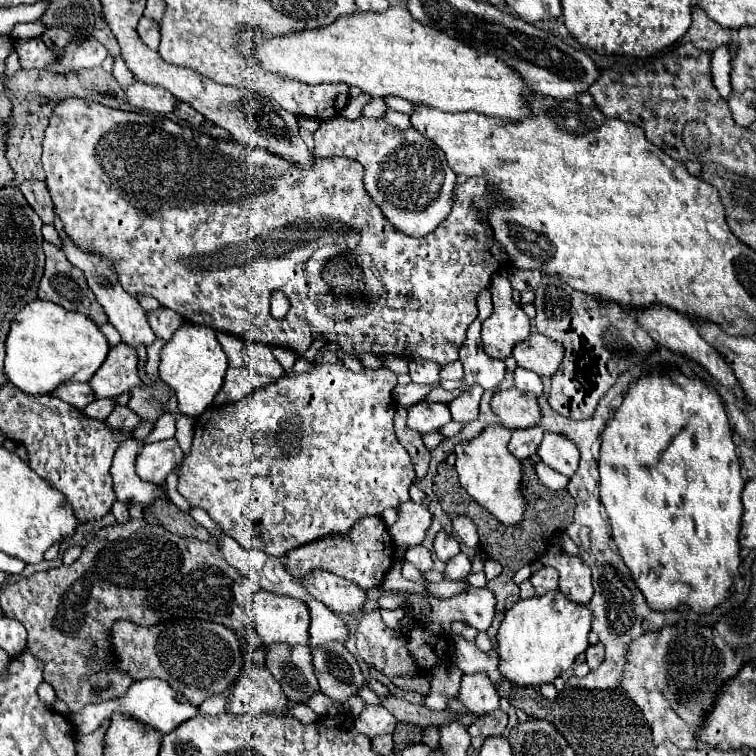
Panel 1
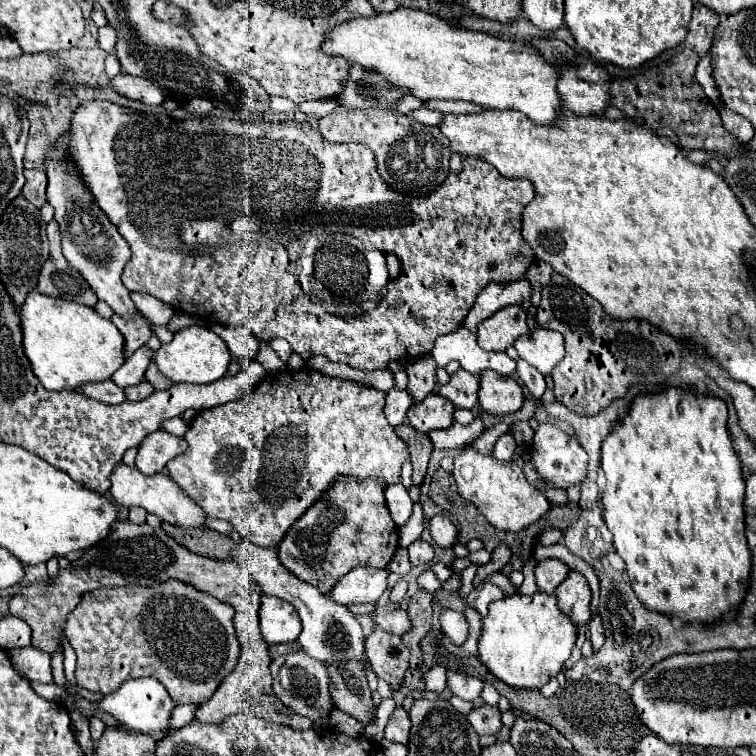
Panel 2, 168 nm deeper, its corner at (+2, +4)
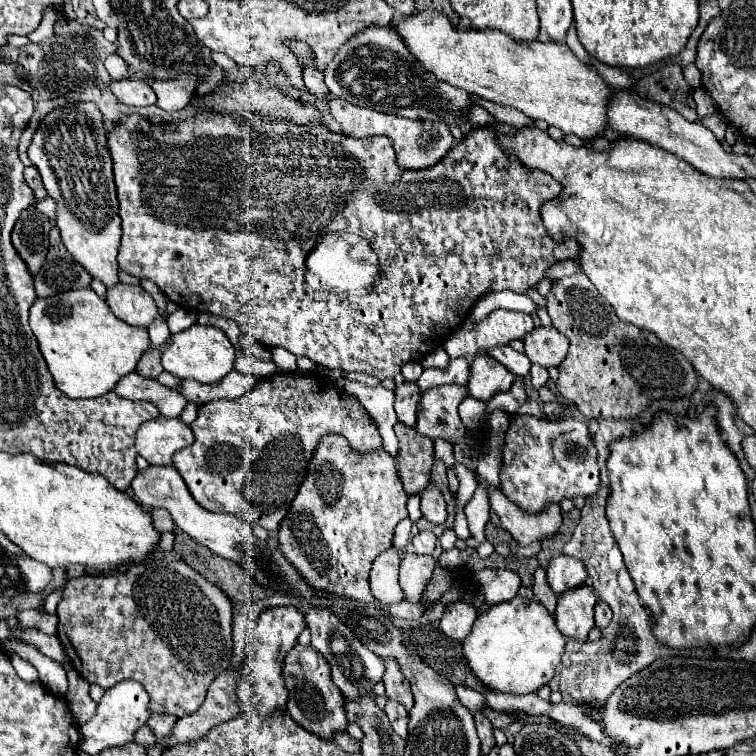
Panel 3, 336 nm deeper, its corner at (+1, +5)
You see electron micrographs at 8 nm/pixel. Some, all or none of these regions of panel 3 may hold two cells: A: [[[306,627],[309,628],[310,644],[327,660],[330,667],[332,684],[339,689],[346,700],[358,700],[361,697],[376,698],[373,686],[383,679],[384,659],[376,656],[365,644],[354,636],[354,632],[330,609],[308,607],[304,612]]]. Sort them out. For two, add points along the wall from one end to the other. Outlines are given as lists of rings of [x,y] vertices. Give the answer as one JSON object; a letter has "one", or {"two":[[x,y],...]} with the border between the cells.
{"A":"one"}

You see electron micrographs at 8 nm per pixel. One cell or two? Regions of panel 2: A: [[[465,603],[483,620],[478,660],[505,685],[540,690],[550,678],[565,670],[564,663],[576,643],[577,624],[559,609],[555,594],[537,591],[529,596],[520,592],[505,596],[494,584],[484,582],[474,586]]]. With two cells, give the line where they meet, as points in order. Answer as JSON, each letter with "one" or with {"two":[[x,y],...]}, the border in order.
{"A":{"two":[[504,596],[495,600],[481,618]]}}

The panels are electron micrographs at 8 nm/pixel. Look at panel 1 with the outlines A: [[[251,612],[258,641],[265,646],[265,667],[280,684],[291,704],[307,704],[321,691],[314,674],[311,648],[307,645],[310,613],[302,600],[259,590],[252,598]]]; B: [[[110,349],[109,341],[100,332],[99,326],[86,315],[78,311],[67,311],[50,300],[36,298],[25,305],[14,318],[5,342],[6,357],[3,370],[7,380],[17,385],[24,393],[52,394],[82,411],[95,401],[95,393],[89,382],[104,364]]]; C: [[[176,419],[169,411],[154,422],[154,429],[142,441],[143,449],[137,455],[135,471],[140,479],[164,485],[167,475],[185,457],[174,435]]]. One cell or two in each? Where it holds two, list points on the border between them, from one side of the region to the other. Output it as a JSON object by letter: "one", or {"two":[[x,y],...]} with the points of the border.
{"A":{"two":[[306,644],[270,643],[265,646]]},"B":{"two":[[88,383],[79,381],[64,382],[50,393]]},"C":{"two":[[173,437],[157,440],[142,445]]}}

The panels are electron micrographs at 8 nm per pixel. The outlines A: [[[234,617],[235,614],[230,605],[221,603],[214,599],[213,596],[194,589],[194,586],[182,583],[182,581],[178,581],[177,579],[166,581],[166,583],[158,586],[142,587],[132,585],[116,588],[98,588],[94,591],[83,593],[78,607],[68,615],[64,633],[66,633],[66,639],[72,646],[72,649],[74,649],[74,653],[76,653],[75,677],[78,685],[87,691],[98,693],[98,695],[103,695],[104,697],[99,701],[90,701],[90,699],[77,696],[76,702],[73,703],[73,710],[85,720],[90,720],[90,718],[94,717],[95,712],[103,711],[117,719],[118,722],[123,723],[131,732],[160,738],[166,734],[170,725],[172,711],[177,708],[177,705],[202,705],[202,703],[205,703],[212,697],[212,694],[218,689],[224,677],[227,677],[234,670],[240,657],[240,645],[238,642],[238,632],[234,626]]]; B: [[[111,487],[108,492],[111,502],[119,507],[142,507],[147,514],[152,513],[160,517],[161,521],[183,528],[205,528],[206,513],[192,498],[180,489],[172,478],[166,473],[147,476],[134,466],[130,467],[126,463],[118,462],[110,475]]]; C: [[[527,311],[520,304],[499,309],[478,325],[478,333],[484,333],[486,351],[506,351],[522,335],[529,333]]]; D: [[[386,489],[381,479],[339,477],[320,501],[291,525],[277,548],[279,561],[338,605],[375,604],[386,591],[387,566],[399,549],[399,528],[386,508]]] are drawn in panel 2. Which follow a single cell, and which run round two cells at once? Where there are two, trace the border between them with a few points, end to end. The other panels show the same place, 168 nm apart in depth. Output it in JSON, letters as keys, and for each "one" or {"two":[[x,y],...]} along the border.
{"A":{"two":[[104,696],[130,678],[149,676],[157,678],[177,704]]},"B":"one","C":"one","D":{"two":[[386,568],[374,568],[371,566],[352,568],[331,587],[327,593],[328,595]]}}

